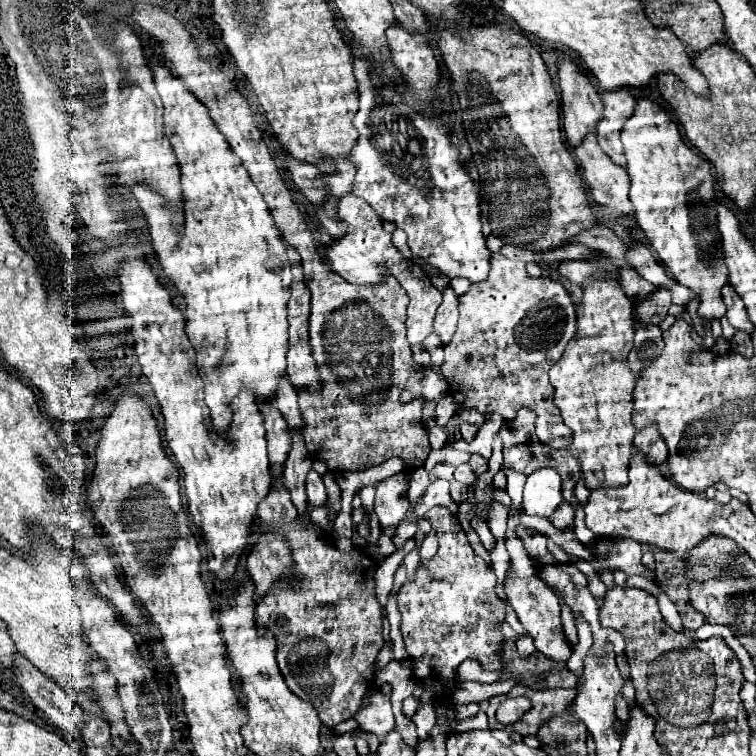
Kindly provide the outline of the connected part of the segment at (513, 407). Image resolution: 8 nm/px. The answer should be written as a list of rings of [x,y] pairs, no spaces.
[[[500,252],[494,254],[494,262],[492,262],[492,268],[490,268],[490,278],[486,278],[486,282],[478,282],[478,284],[472,284],[470,290],[460,296],[458,300],[459,320],[458,330],[454,334],[454,340],[444,348],[444,354],[446,354],[446,362],[442,366],[442,374],[444,378],[450,382],[450,394],[454,396],[456,404],[460,408],[474,408],[478,410],[480,414],[500,414],[504,420],[512,420],[516,416],[516,412],[520,408],[530,408],[536,412],[536,432],[538,432],[538,426],[544,426],[544,424],[552,424],[556,422],[558,418],[558,408],[554,406],[552,402],[552,390],[550,390],[550,382],[548,382],[548,370],[562,358],[564,350],[566,350],[566,344],[574,338],[576,334],[576,310],[574,310],[574,304],[570,300],[570,294],[564,290],[564,286],[548,276],[542,276],[542,278],[528,278],[526,276],[526,268],[522,262],[516,262],[516,260],[508,260],[504,258]]]

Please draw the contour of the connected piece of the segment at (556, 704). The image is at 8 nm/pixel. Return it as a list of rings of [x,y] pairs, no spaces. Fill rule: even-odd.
[[[518,686],[511,690],[511,695],[514,695],[514,692],[528,696],[532,705],[531,709],[526,712],[526,735],[535,735],[539,726],[550,720],[550,716],[562,714],[576,696],[574,690],[564,690],[564,688],[540,692],[540,690],[532,690],[526,686]]]

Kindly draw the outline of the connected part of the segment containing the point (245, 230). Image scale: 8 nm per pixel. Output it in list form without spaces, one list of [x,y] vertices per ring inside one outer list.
[[[152,58],[150,70],[154,74],[154,82],[160,88],[160,98],[164,104],[166,136],[172,142],[182,172],[180,180],[186,200],[184,232],[178,234],[174,230],[170,212],[162,206],[162,196],[152,186],[134,186],[132,192],[140,208],[146,212],[154,250],[166,278],[184,294],[186,334],[198,354],[198,366],[204,378],[204,402],[210,408],[214,430],[226,438],[226,430],[232,424],[232,398],[238,396],[240,390],[248,390],[256,396],[258,402],[270,402],[276,396],[278,380],[286,376],[286,352],[290,338],[286,306],[290,300],[292,272],[290,266],[282,266],[284,262],[278,262],[280,256],[286,260],[286,246],[270,216],[268,204],[262,200],[262,194],[250,180],[242,162],[236,158],[236,154],[232,154],[228,142],[214,126],[206,106],[202,106],[194,94],[186,90],[182,78],[176,78],[162,60]]]

